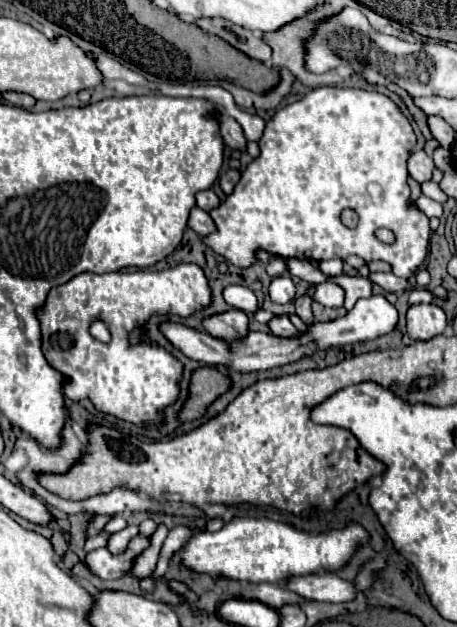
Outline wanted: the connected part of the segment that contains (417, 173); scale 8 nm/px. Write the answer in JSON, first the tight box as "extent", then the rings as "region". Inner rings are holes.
{"extent":[408,151,434,183],"region":[[[414,151],[408,159],[408,173],[412,175],[412,179],[416,179],[418,183],[428,181],[434,169],[434,161],[430,155],[426,155],[424,151]]]}

